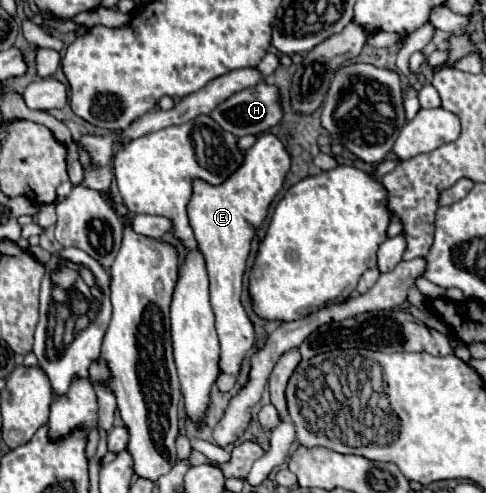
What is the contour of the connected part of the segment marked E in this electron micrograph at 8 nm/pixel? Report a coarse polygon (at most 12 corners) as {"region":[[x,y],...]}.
{"region":[[261,133],[187,217],[209,275],[221,391],[253,345],[241,305],[251,239],[291,157]]}

